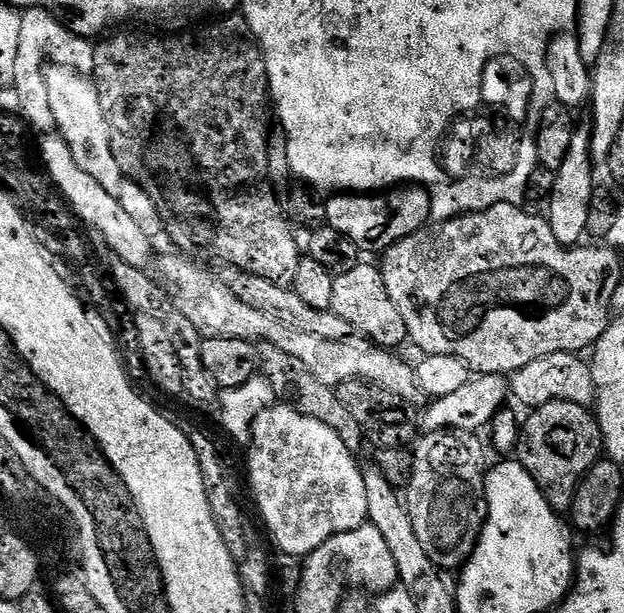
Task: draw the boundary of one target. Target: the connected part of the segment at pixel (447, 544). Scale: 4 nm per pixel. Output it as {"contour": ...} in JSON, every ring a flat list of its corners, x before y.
{"contour":[[445,428,438,432,426,432,418,448,413,449,414,473,412,482,404,489,404,503,412,518,412,530,424,546,424,554,443,570,458,570,476,550,480,534,488,518,488,498,486,497,486,452,474,432]]}

